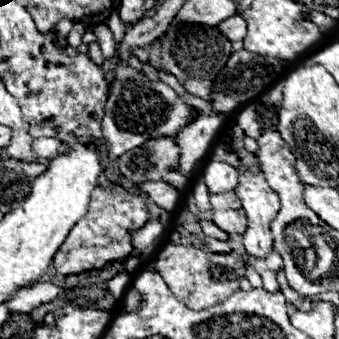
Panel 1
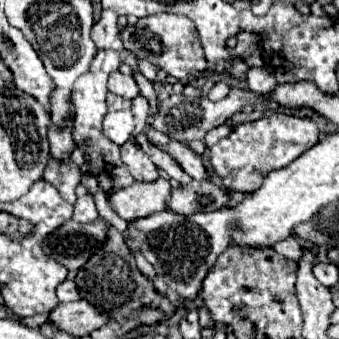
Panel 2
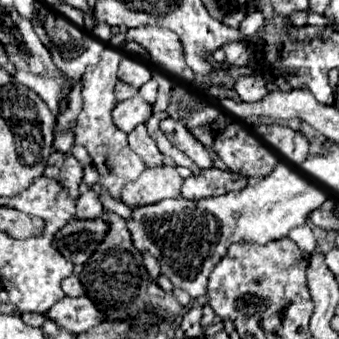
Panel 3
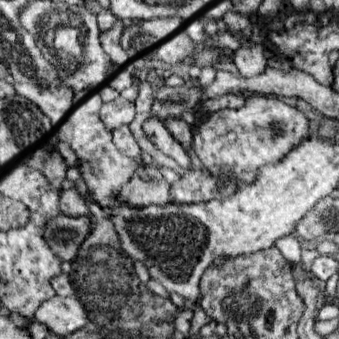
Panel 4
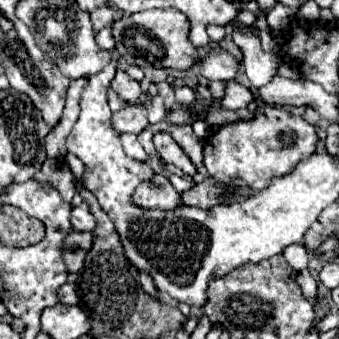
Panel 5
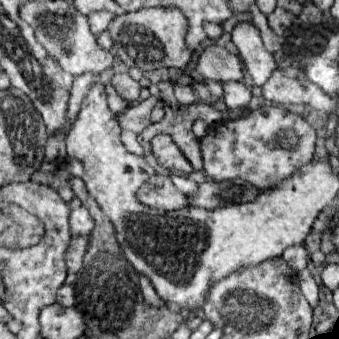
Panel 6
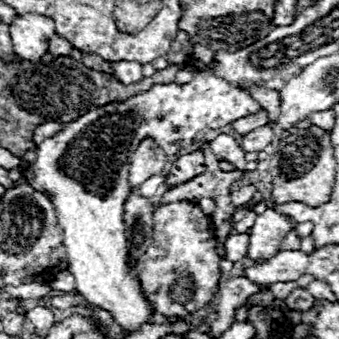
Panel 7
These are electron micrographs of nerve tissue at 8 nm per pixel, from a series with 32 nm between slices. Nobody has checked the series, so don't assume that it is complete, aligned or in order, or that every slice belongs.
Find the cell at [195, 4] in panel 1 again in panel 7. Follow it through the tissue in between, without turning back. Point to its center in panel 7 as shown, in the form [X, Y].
[29, 34]

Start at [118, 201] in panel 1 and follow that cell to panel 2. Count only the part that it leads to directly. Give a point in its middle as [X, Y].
[244, 159]

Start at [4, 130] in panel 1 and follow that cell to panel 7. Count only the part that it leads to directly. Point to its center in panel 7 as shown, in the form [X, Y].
[42, 318]

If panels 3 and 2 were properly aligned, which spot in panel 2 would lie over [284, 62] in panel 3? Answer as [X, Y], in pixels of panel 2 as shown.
[292, 52]

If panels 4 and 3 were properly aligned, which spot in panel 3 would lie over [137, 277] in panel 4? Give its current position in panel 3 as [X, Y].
[146, 277]

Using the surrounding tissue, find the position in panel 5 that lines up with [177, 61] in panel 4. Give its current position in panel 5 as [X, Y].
[186, 71]

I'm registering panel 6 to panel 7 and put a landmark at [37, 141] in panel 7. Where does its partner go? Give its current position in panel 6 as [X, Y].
[160, 305]

